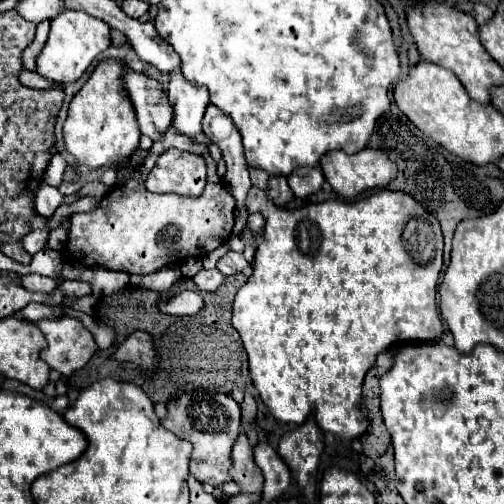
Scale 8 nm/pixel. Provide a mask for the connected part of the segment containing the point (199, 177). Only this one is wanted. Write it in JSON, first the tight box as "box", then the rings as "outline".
{"box":[146,149,207,197],"outline":[[[168,149],[156,161],[146,179],[146,189],[152,193],[176,193],[198,197],[207,183],[206,162],[202,156],[178,149]]]}

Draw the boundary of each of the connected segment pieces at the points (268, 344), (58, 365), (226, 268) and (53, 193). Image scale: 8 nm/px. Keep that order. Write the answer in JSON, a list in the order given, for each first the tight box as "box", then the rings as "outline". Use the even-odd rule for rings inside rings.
[{"box":[232,187,444,441],"outline":[[[250,187],[244,205],[249,213],[259,212],[266,219],[264,237],[258,243],[256,259],[252,265],[254,273],[248,277],[244,287],[238,291],[234,305],[232,305],[232,325],[240,333],[244,349],[248,353],[252,383],[258,389],[264,405],[270,409],[270,413],[278,421],[302,425],[308,419],[308,415],[318,415],[316,423],[320,425],[322,431],[334,433],[342,441],[358,439],[368,429],[368,421],[360,413],[362,381],[364,381],[366,371],[376,363],[376,355],[380,351],[386,351],[394,343],[410,343],[410,341],[434,343],[442,337],[444,327],[442,327],[442,321],[438,315],[438,307],[436,307],[436,285],[438,285],[438,277],[442,271],[442,231],[440,231],[440,225],[434,215],[430,215],[424,207],[420,207],[410,195],[400,193],[400,191],[378,191],[378,193],[372,193],[364,199],[358,199],[354,203],[324,201],[324,203],[316,203],[316,205],[308,205],[308,207],[290,211],[290,209],[276,209],[272,205],[272,201],[266,199],[266,193],[262,189]]]},{"box":[38,319,98,377],"outline":[[[44,319],[38,327],[48,343],[48,347],[40,351],[42,361],[64,377],[70,377],[74,371],[82,369],[98,349],[92,333],[78,319]]]},{"box":[216,253,250,275],"outline":[[[226,253],[220,261],[218,261],[218,265],[216,265],[216,269],[220,271],[220,273],[224,273],[224,275],[236,275],[236,273],[242,273],[242,271],[246,271],[250,267],[250,263],[244,259],[244,255],[238,255],[238,253]]]},{"box":[34,183,64,217],"outline":[[[46,183],[40,185],[40,189],[34,195],[34,207],[42,217],[52,217],[52,213],[62,205],[64,195],[56,187],[50,187]]]}]

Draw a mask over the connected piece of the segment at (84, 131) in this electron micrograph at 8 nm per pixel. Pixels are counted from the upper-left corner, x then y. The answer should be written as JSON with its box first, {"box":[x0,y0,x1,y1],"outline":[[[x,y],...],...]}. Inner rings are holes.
{"box":[62,59,140,169],"outline":[[[116,59],[100,61],[84,87],[74,95],[62,135],[66,151],[76,159],[76,165],[86,165],[88,169],[120,163],[138,149],[140,131],[132,103],[122,89],[122,65]]]}

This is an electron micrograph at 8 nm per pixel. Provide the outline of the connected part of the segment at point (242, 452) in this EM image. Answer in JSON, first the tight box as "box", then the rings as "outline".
{"box":[230,435,264,493],"outline":[[[240,435],[232,449],[230,477],[240,485],[242,493],[260,493],[262,491],[264,477],[252,459],[252,447],[248,445],[246,435]]]}

